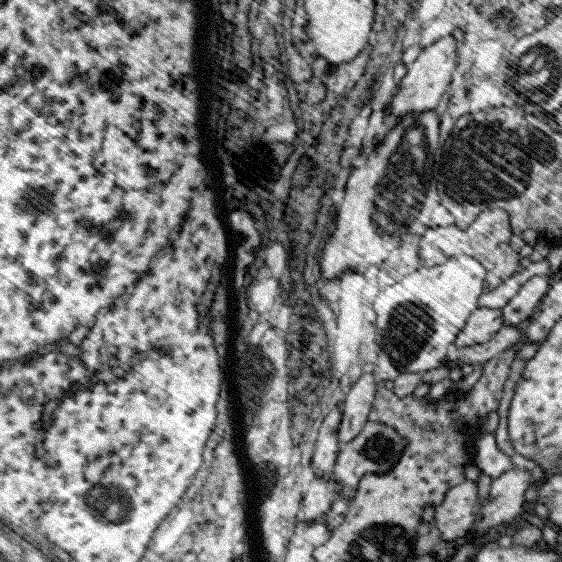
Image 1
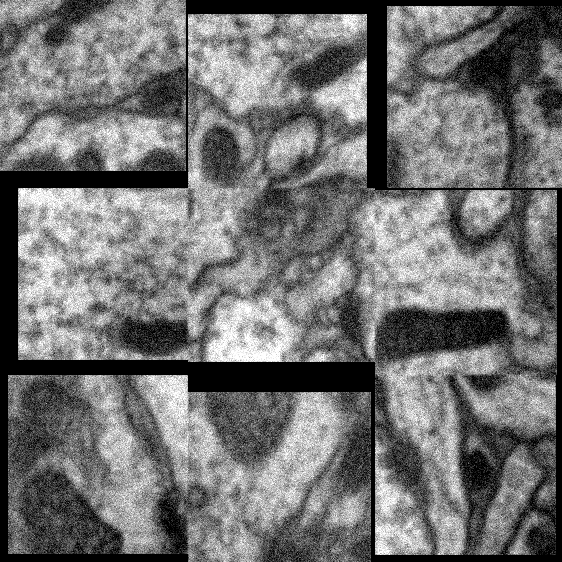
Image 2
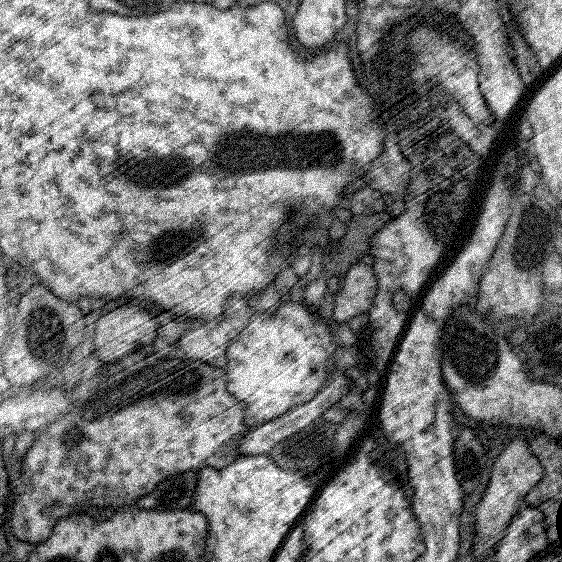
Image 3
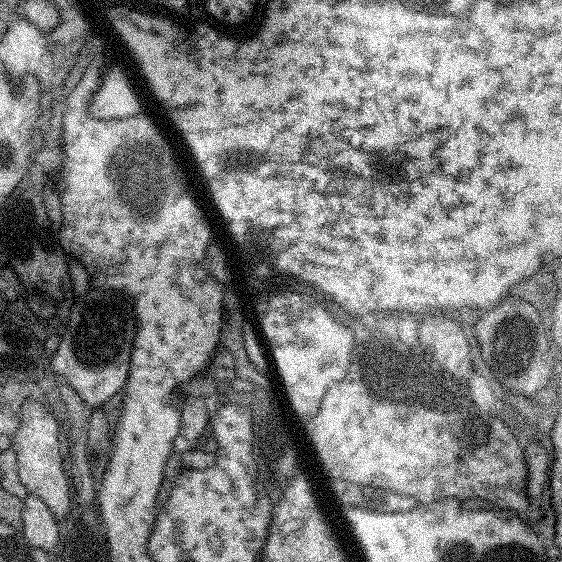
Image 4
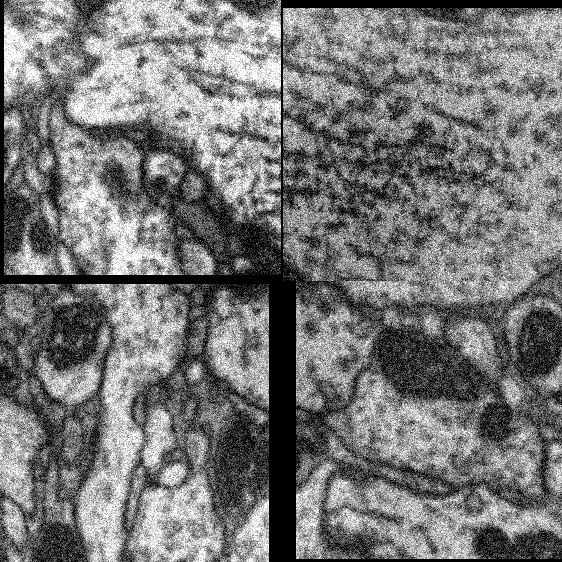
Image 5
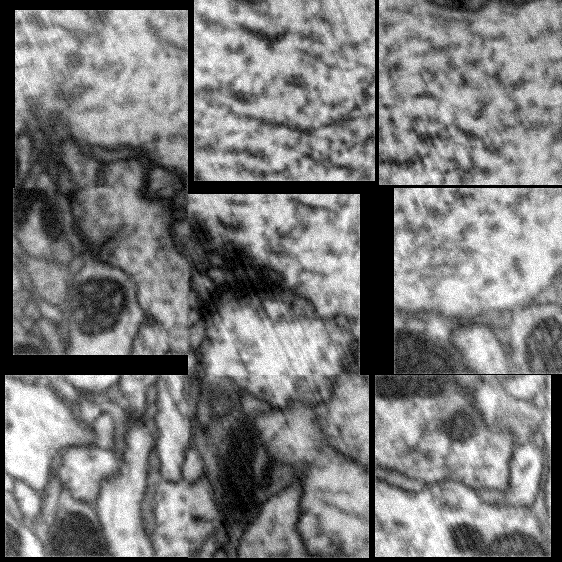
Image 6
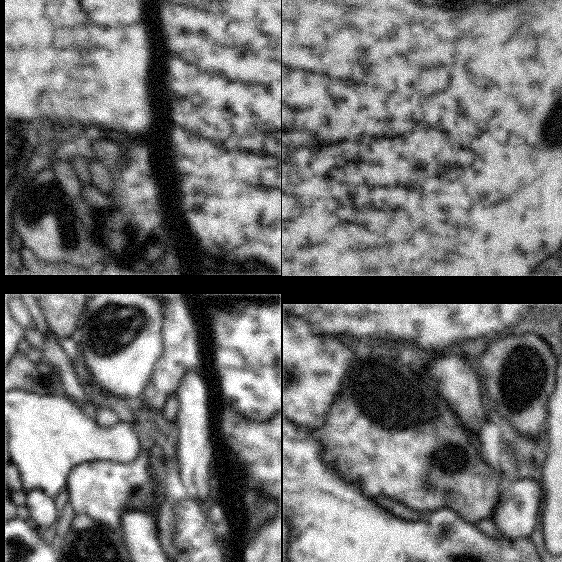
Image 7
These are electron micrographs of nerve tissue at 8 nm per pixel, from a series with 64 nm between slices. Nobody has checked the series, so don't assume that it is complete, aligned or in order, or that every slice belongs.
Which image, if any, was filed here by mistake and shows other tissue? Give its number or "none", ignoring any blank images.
1

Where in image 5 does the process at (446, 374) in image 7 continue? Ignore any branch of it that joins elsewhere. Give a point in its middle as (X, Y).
(470, 337)

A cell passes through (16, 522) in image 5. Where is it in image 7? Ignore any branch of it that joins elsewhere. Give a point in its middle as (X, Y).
(42, 508)

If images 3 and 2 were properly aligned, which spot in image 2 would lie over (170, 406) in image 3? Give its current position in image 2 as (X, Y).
(150, 4)

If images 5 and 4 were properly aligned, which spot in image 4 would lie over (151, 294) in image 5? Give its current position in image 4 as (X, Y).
(185, 281)

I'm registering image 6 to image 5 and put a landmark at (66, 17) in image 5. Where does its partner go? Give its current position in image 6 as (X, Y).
(76, 32)

